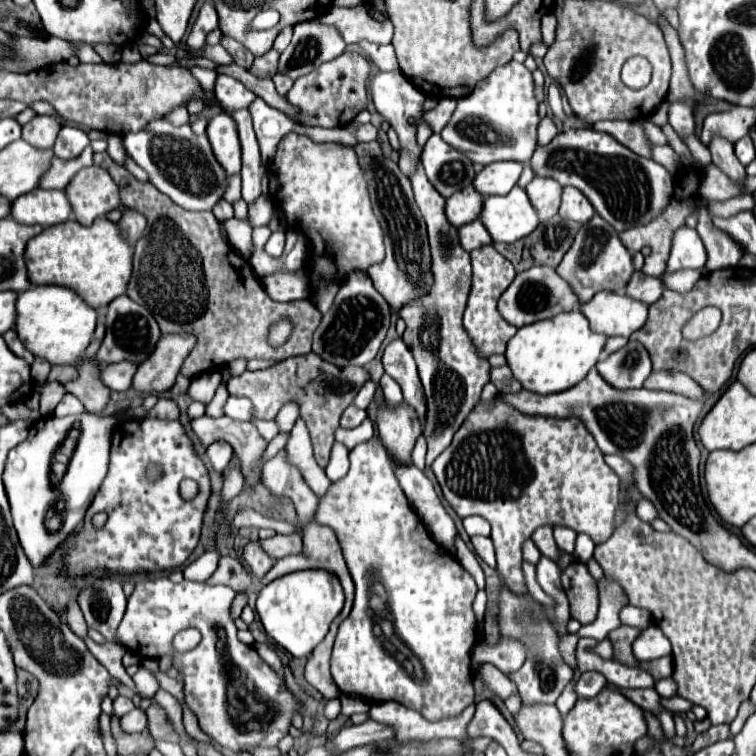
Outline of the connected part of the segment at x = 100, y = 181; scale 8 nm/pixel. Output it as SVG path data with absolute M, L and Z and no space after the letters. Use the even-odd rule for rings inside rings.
M99 166L77 172L65 188L65 194L73 206L75 220L83 226L91 226L95 218L121 206L119 186L113 182L109 172Z

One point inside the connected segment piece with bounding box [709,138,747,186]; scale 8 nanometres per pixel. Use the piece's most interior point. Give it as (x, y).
(722, 151)

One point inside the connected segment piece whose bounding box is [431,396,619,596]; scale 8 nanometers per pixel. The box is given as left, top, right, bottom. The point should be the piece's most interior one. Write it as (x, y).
(518, 471)

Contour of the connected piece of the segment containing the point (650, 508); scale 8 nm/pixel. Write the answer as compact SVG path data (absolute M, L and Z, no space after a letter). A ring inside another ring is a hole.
M641 498L639 504L637 504L637 516L639 516L643 522L651 522L653 518L657 518L657 510L655 510L655 506L653 506L649 500Z

